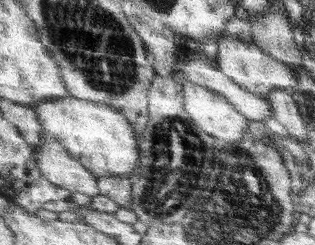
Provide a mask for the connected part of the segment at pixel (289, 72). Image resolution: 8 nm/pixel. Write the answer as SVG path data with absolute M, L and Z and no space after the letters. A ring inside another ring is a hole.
M228 35L221 38L219 44L218 68L230 76L232 80L254 92L254 94L268 98L274 89L292 91L294 87L299 85L298 73L296 73L294 66L274 58L274 56L266 53L264 49L254 44L254 42L249 44L242 42L242 40L234 40Z

